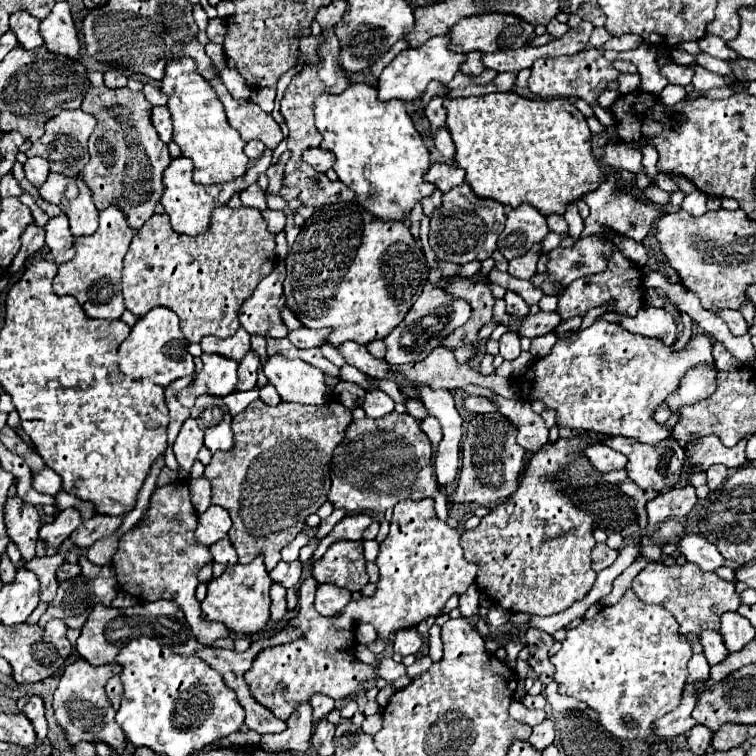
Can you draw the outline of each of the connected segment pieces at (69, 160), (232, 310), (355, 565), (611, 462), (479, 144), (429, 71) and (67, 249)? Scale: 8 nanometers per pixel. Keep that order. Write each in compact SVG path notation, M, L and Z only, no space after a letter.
M62 110L56 118L48 120L44 126L44 136L40 140L36 140L28 150L26 156L42 156L50 162L50 170L52 172L60 172L64 176L72 176L76 178L80 174L80 170L88 164L90 154L88 154L88 138L94 132L96 126L96 118L92 118L92 114L78 110Z
M226 204L218 206L210 216L208 230L198 236L176 234L166 214L154 214L136 232L128 248L122 270L122 294L126 308L136 316L146 314L154 306L164 306L174 310L180 318L180 330L188 342L200 342L204 336L228 338L240 326L238 322L240 306L252 296L258 282L274 270L274 264L276 264L274 234L268 230L266 220L256 208L246 208L246 206L230 208Z
M340 540L334 542L320 560L316 560L312 576L318 582L336 584L340 588L356 592L368 582L364 564L366 560L362 554L362 542Z
M592 444L586 448L586 458L600 470L600 472L614 472L614 470L622 470L626 466L626 458L624 454L612 450L606 444Z
M498 92L468 98L444 96L446 128L456 144L456 166L466 172L466 182L480 198L492 198L506 206L520 206L522 202L538 208L542 214L564 214L568 202L594 192L604 182L604 172L598 166L592 146L590 130L582 112L568 98L524 98L514 92Z
M448 34L446 36L436 36L432 40L428 40L424 46L420 48L408 48L408 50L402 50L380 74L378 78L378 96L382 100L392 100L392 98L398 98L398 100L418 100L428 82L430 80L440 80L444 84L448 84L454 74L458 72L460 64L464 62L464 54L458 54L458 52L452 52L450 50L450 38Z
M58 214L46 224L46 246L50 248L52 260L62 264L74 258L74 236L68 228L66 214Z

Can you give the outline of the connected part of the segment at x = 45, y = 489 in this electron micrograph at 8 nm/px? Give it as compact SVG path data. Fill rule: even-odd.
M44 468L42 472L34 474L32 476L32 484L38 492L42 494L50 494L50 496L56 496L60 490L62 490L62 478L50 470L50 468Z

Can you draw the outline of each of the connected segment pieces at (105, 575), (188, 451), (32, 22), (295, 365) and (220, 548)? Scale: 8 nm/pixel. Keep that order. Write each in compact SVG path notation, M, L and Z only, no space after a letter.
M104 566L100 570L100 576L92 580L86 580L84 576L66 580L58 586L56 598L48 604L38 624L44 628L52 618L60 618L66 620L70 628L82 628L90 614L90 608L96 604L108 606L116 592L116 574L110 566Z
M188 418L182 424L182 430L180 430L180 434L172 446L174 456L180 464L180 468L186 470L186 474L190 474L190 468L192 468L202 444L204 444L204 432L200 430L200 426L194 418Z
M18 10L10 16L10 30L16 34L20 46L24 46L28 50L34 50L44 44L42 36L38 32L38 26L40 26L40 20L32 18L26 10Z
M280 354L268 356L262 366L268 382L278 390L280 398L286 402L302 404L324 404L332 398L332 392L324 384L322 370L308 362L288 360Z
M222 538L220 542L212 544L210 546L212 550L212 556L214 556L214 562L220 562L220 564L226 564L226 566L232 566L238 562L238 556L236 556L236 550L232 546L232 542L228 538Z

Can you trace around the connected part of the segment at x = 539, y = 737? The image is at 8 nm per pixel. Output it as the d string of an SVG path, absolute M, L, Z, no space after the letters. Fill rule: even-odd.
M544 720L538 726L534 726L532 728L532 736L528 738L528 742L538 750L542 750L548 744L552 744L554 742L554 722L552 720Z

